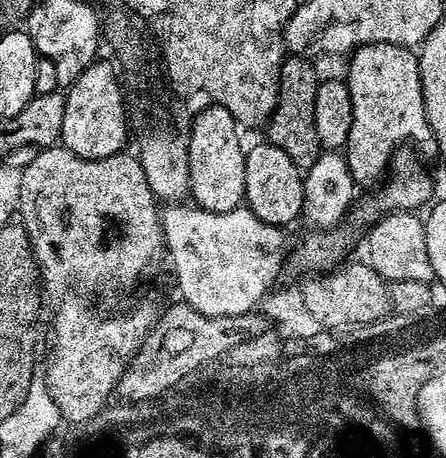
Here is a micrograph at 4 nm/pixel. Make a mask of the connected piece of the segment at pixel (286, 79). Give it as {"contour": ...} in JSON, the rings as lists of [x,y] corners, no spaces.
{"contour":[[[290,55],[282,63],[280,71],[280,91],[276,99],[274,114],[264,126],[265,140],[271,145],[280,147],[292,163],[303,171],[310,169],[316,163],[319,153],[323,152],[320,139],[316,139],[316,87],[320,80],[318,69],[313,60],[302,55]]]}

